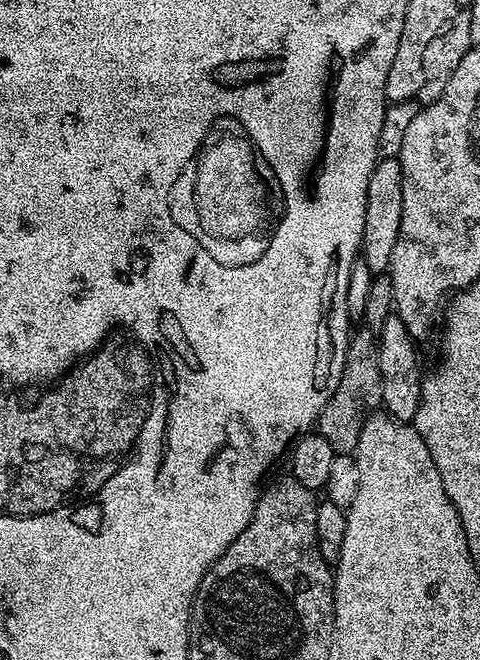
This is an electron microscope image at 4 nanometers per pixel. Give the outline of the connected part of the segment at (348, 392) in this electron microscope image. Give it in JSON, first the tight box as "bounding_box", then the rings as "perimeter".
{"bounding_box":[316,326,382,456],"perimeter":[[[362,326],[345,349],[342,374],[334,394],[327,400],[316,423],[318,434],[326,438],[338,456],[353,453],[361,428],[372,413],[381,407],[382,378],[378,363],[379,341],[375,332]]]}

